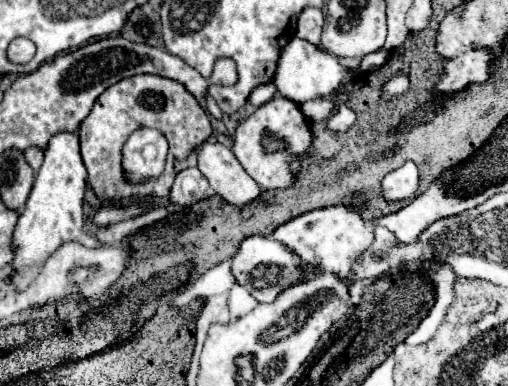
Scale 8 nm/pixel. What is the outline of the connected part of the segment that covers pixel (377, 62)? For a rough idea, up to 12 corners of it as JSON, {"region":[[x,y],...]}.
{"region":[[292,38],[274,84],[296,102],[332,96],[388,60],[380,48],[346,68],[316,44]]}

